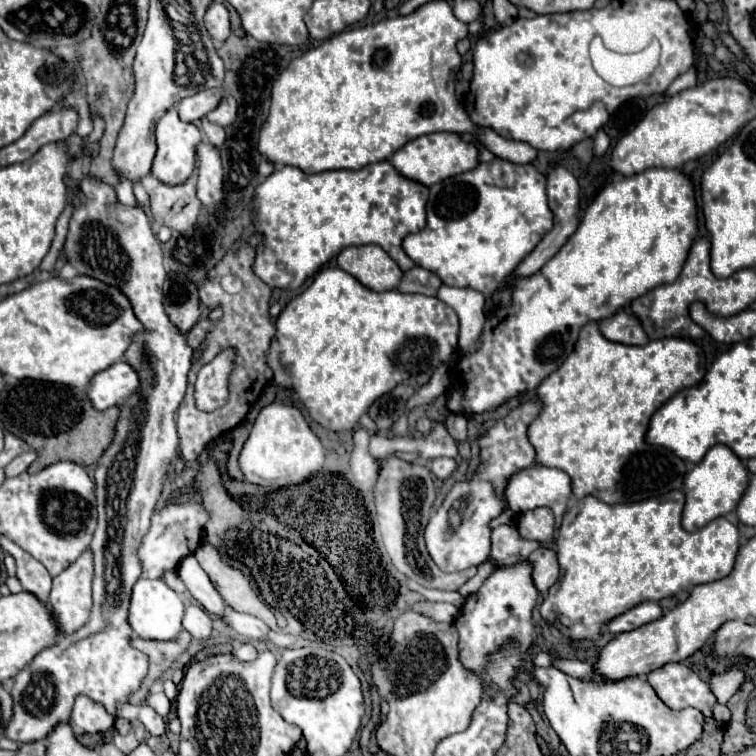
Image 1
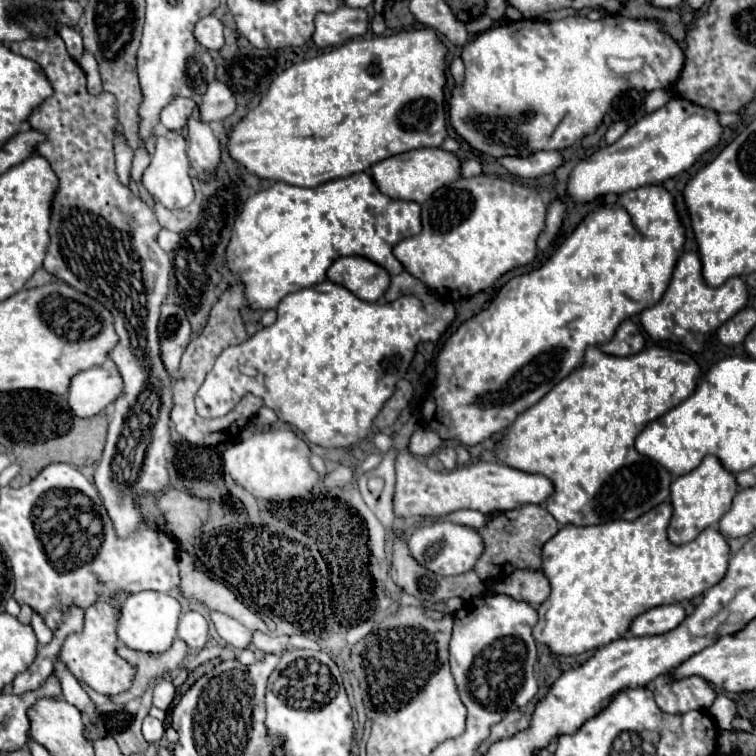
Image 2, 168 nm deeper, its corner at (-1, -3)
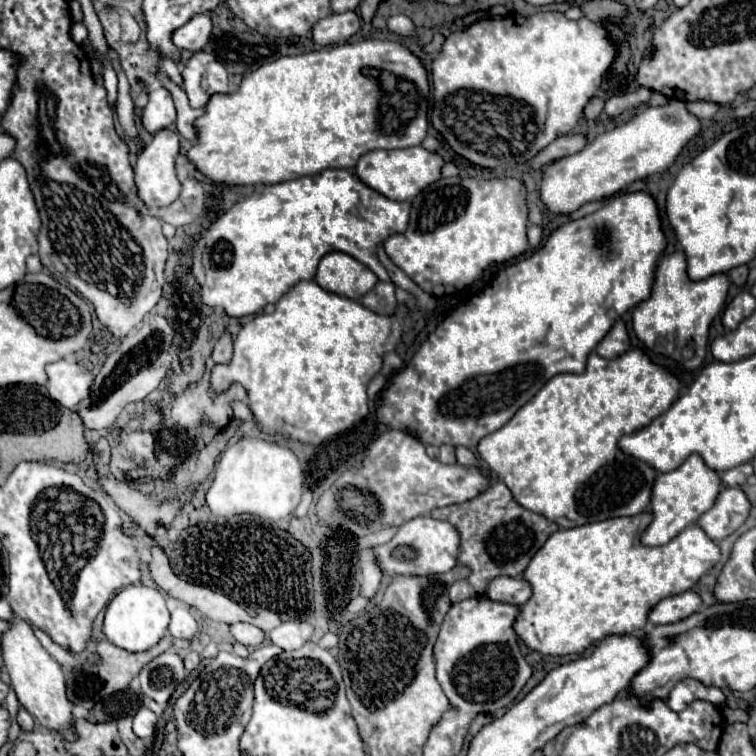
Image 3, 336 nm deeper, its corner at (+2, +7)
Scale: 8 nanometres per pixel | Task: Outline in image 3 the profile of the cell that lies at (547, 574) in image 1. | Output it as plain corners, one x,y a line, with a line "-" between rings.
497,576
491,580
485,592
491,600
509,602
509,604
525,604
531,598
531,588
525,578
513,578
513,576

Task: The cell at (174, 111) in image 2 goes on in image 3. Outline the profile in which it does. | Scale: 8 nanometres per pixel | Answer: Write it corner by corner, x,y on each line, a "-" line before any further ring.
155,88
149,92
149,102
143,108
143,126
149,132
157,132
161,128
171,126
175,120
175,106
173,98
165,88

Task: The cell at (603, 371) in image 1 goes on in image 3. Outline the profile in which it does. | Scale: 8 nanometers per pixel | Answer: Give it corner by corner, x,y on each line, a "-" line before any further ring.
639,348
617,356
617,360
605,360
593,352
589,354
583,374
553,376
505,426
485,436
477,450
491,472
509,486
513,498
523,508
557,522
561,528
573,528
615,516
635,516
649,506
657,472
647,462
627,456
619,448
619,439
663,414
673,400
677,400
679,390
679,376
669,368
651,362
651,358

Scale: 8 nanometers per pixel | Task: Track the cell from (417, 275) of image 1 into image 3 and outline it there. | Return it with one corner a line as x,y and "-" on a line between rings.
377,282
375,288
363,296
361,302
363,302
363,306
367,306
373,312
391,310
397,304
393,282

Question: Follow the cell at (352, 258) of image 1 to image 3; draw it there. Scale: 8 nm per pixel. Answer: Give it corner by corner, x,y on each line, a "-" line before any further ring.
345,252
325,254
319,262
315,280
325,290
351,300
361,300
379,282
379,278
367,266

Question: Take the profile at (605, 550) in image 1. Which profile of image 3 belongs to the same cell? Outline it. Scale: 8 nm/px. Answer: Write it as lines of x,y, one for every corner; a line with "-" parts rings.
645,510
629,518
609,518
603,522
553,532
549,540
537,550
523,574
533,588
533,596
523,604
515,622
515,632
519,634
519,638
531,650
537,650
541,654
567,656
583,652
607,634
631,634
635,630
643,630
647,624
647,612
661,598
687,592
709,568
719,562
719,546
709,540
709,536
705,536
705,532
697,528
697,524
685,528
685,532
675,536
665,546
641,544
641,534
647,530
651,520
653,514

